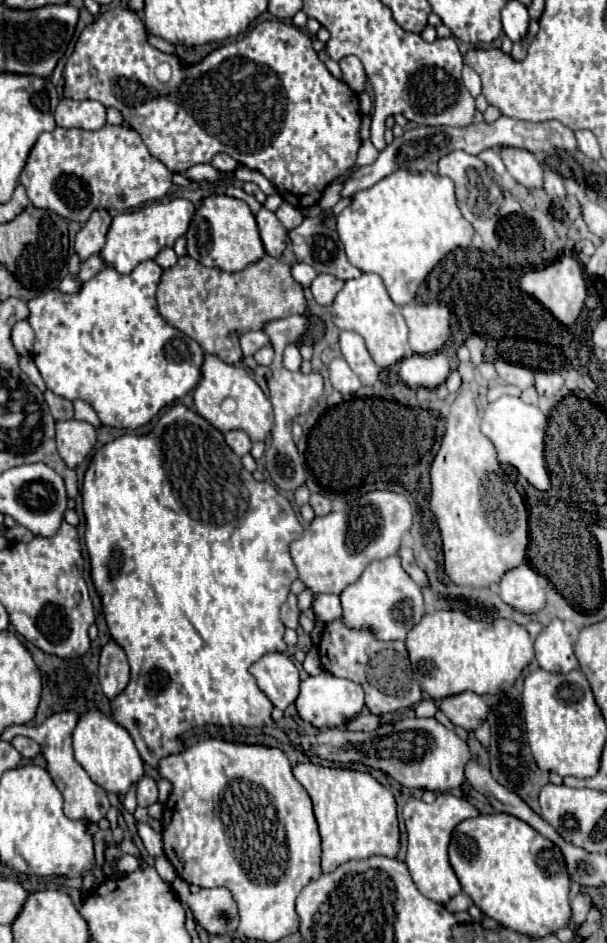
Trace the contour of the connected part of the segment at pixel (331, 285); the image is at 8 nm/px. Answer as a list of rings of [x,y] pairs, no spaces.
[[[317,275],[315,281],[311,283],[311,291],[313,291],[313,297],[319,305],[331,305],[337,291],[341,291],[343,287],[343,281],[333,277],[333,275]]]

